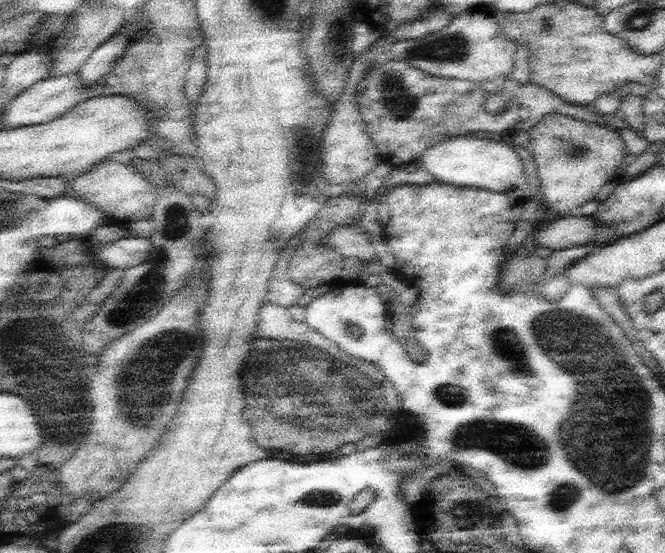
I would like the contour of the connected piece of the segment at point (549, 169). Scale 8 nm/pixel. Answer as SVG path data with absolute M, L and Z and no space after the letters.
M559 112L543 116L528 131L527 147L535 157L538 176L542 181L542 204L546 204L552 217L568 217L572 210L594 200L604 184L616 179L616 170L630 154L619 129Z

